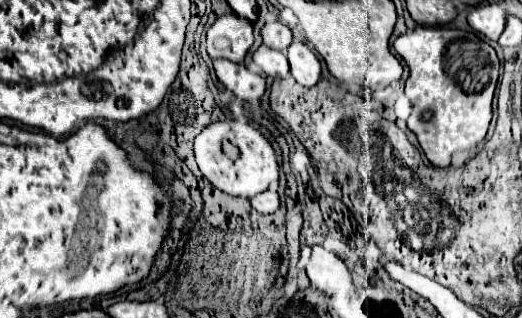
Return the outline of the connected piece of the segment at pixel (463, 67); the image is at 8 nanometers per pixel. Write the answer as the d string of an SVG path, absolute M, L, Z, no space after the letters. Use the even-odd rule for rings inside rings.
M423 25L397 37L393 47L409 65L405 93L413 103L413 111L407 127L415 133L423 153L435 167L449 167L455 153L473 149L489 131L493 117L491 103L499 77L497 53L473 31ZM423 113L431 113L431 119L425 121Z

